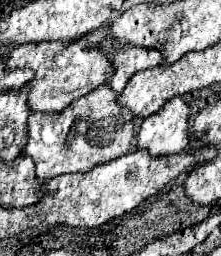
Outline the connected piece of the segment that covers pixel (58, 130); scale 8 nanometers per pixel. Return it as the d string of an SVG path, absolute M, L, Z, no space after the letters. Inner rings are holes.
M101 85L93 89L89 95L73 101L61 113L31 113L27 121L27 143L23 147L23 155L31 157L35 163L35 173L39 181L57 177L61 173L85 173L93 169L97 163L105 163L109 159L117 159L133 151L135 139L135 123L129 111L117 107L115 93L109 85ZM81 117L81 131L77 131L77 139L69 147L65 147L65 131L73 125L73 121Z

